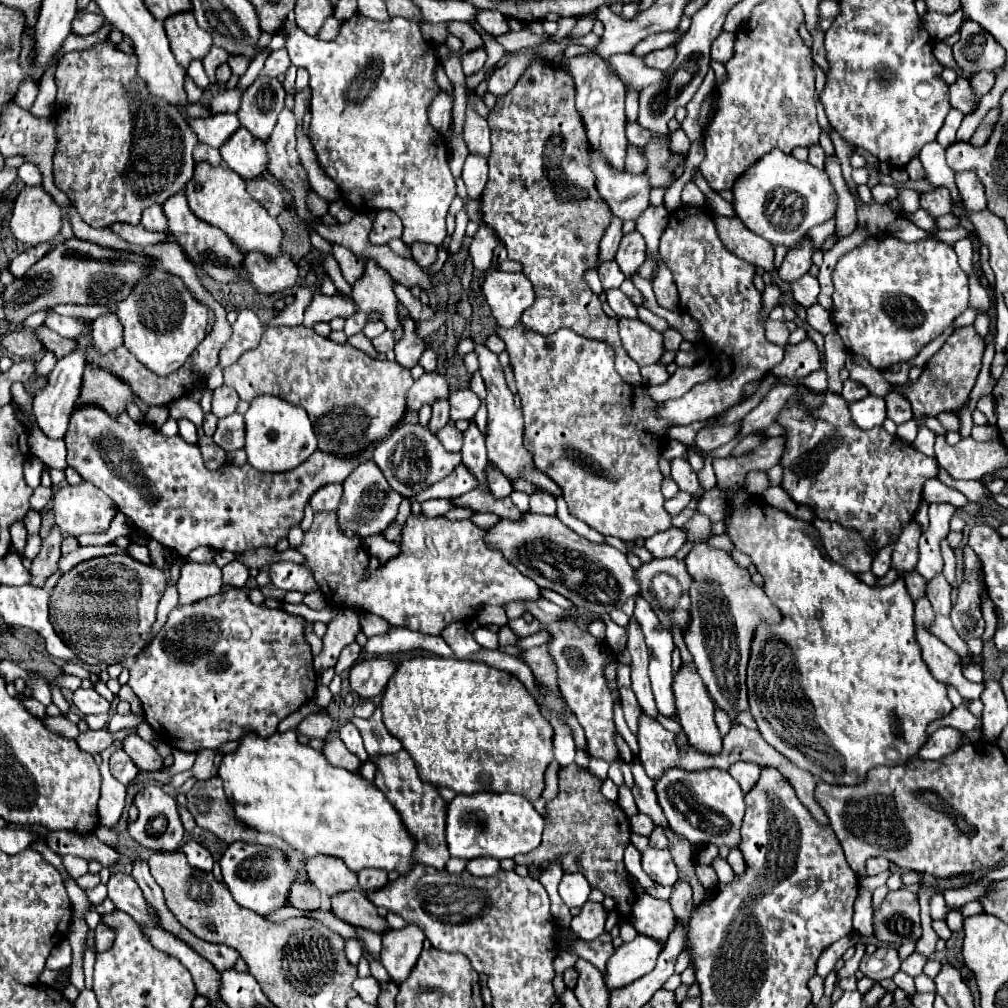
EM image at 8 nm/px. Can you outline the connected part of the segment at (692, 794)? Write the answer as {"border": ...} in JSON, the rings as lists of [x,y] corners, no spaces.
{"border":[[[708,768],[700,772],[684,772],[684,770],[668,770],[660,782],[654,786],[658,794],[658,802],[664,810],[664,816],[670,828],[690,840],[692,844],[726,844],[728,848],[736,848],[740,842],[740,822],[744,818],[744,794],[736,780],[718,768]]]}

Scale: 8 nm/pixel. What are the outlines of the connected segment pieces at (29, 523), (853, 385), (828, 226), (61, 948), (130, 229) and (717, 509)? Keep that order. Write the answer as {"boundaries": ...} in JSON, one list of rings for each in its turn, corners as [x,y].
{"boundaries":[[[[30,510],[30,512],[26,514],[26,518],[24,518],[24,526],[26,526],[26,530],[28,530],[30,536],[32,536],[32,534],[38,534],[38,528],[40,528],[40,512]]],[[[846,380],[846,382],[844,382],[844,388],[842,388],[842,398],[844,398],[844,400],[856,402],[856,400],[860,400],[860,398],[864,398],[864,396],[868,396],[868,390],[866,390],[862,384],[858,384],[858,382],[854,382],[854,380]]],[[[835,217],[830,218],[824,224],[815,226],[810,229],[808,232],[808,236],[812,238],[812,242],[814,242],[814,246],[816,246],[816,250],[820,250],[822,248],[822,244],[826,242],[826,238],[834,234],[836,228]]],[[[62,940],[58,946],[52,948],[52,954],[46,960],[46,968],[48,970],[60,970],[60,968],[70,966],[70,962],[72,962],[70,944],[68,944],[68,940]]],[[[116,222],[116,224],[112,224],[110,228],[112,228],[116,234],[120,234],[126,242],[138,244],[138,246],[172,242],[172,238],[170,238],[168,232],[150,232],[150,230],[146,230],[144,226],[140,226],[140,224],[132,226],[132,224],[120,224],[120,222]]],[[[712,488],[704,494],[704,498],[698,502],[698,510],[706,514],[712,522],[718,522],[726,516],[726,496],[720,488]]]]}

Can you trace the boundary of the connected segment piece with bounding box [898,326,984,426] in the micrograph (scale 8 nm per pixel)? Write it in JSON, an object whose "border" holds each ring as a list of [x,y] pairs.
{"border":[[[974,326],[960,328],[958,332],[950,334],[944,346],[930,358],[930,362],[924,366],[920,378],[912,382],[906,390],[898,390],[912,406],[912,414],[918,426],[924,424],[926,416],[938,416],[940,412],[958,412],[964,402],[968,400],[968,394],[976,382],[976,376],[980,372],[980,362],[984,354],[984,340],[976,334]]]}

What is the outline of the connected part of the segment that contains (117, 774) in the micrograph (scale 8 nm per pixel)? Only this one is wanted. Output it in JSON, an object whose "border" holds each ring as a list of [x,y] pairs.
{"border":[[[116,750],[110,756],[110,772],[112,772],[112,776],[118,782],[122,782],[122,784],[128,786],[134,780],[134,776],[138,774],[138,768],[136,768],[136,764],[132,762],[132,758],[124,750]]]}

